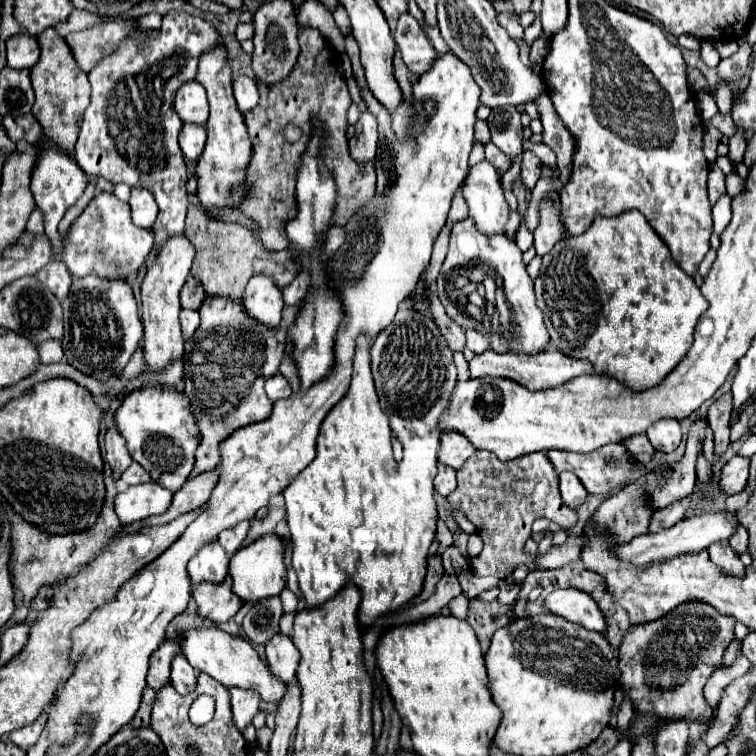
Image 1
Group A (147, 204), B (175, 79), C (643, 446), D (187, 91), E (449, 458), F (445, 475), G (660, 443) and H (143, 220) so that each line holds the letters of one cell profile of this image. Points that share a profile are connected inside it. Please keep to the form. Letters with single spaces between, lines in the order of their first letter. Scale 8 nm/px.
A H
B
C
D
E
F
G

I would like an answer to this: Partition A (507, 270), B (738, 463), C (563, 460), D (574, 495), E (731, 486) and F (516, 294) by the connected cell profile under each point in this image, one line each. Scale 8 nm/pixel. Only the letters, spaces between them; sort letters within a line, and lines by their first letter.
A F
B E
C
D

